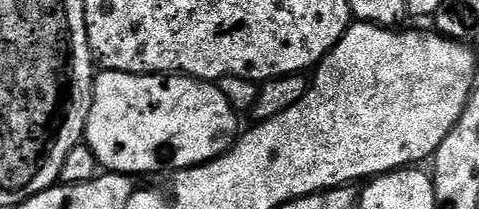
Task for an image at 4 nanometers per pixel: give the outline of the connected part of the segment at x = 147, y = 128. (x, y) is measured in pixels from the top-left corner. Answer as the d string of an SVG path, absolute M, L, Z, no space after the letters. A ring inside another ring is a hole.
M101 70L93 79L93 103L91 112L87 116L85 125L84 145L95 152L98 167L115 174L131 174L134 176L152 176L155 174L164 174L174 170L186 170L192 166L203 166L207 162L212 162L221 154L225 154L232 148L233 143L239 137L237 130L238 111L233 109L233 105L223 96L220 85L207 82L199 78L190 78L184 74L128 74L118 70Z

